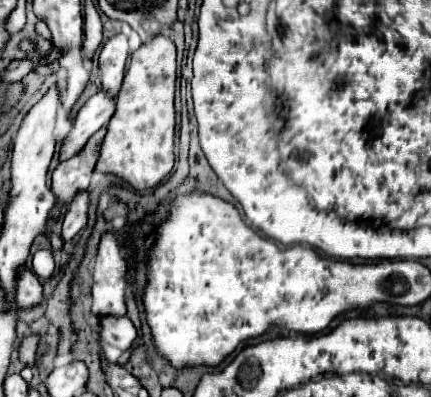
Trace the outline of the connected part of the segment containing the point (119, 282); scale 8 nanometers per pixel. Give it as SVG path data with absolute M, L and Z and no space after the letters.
M103 233L91 285L93 315L125 315L125 271L127 263L113 233Z

